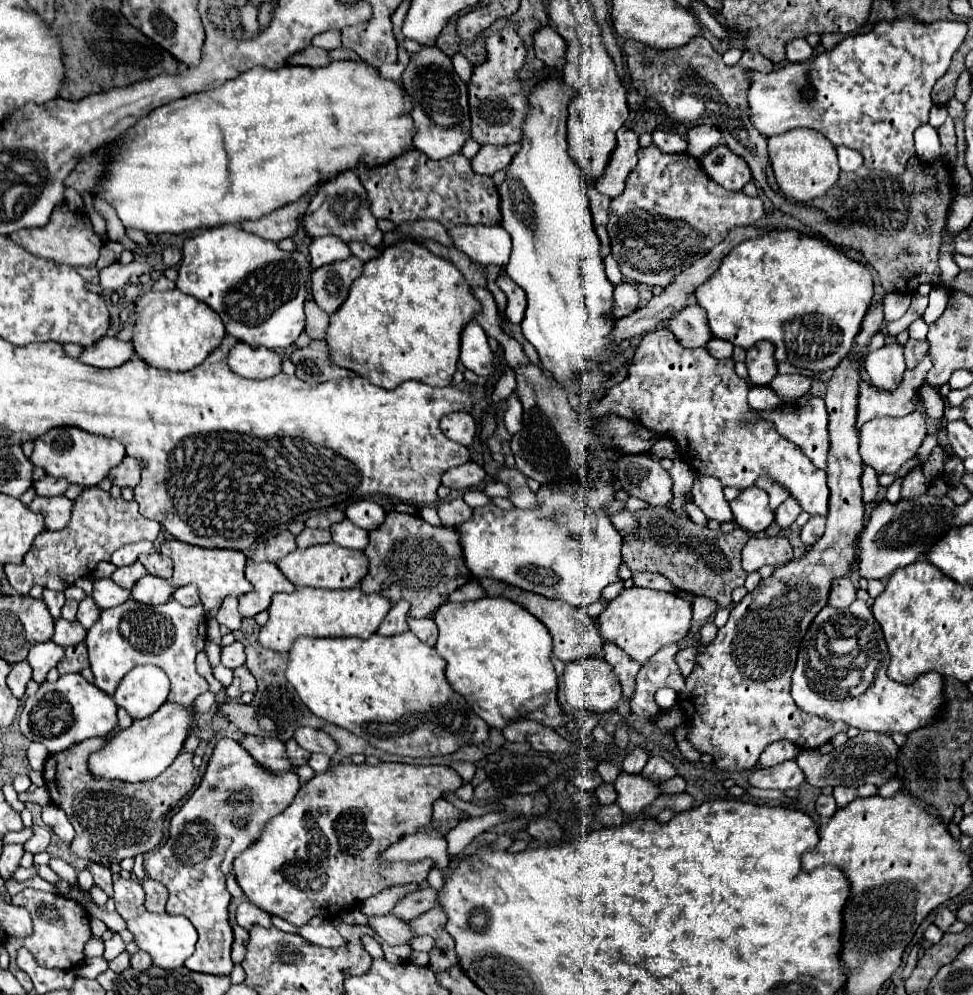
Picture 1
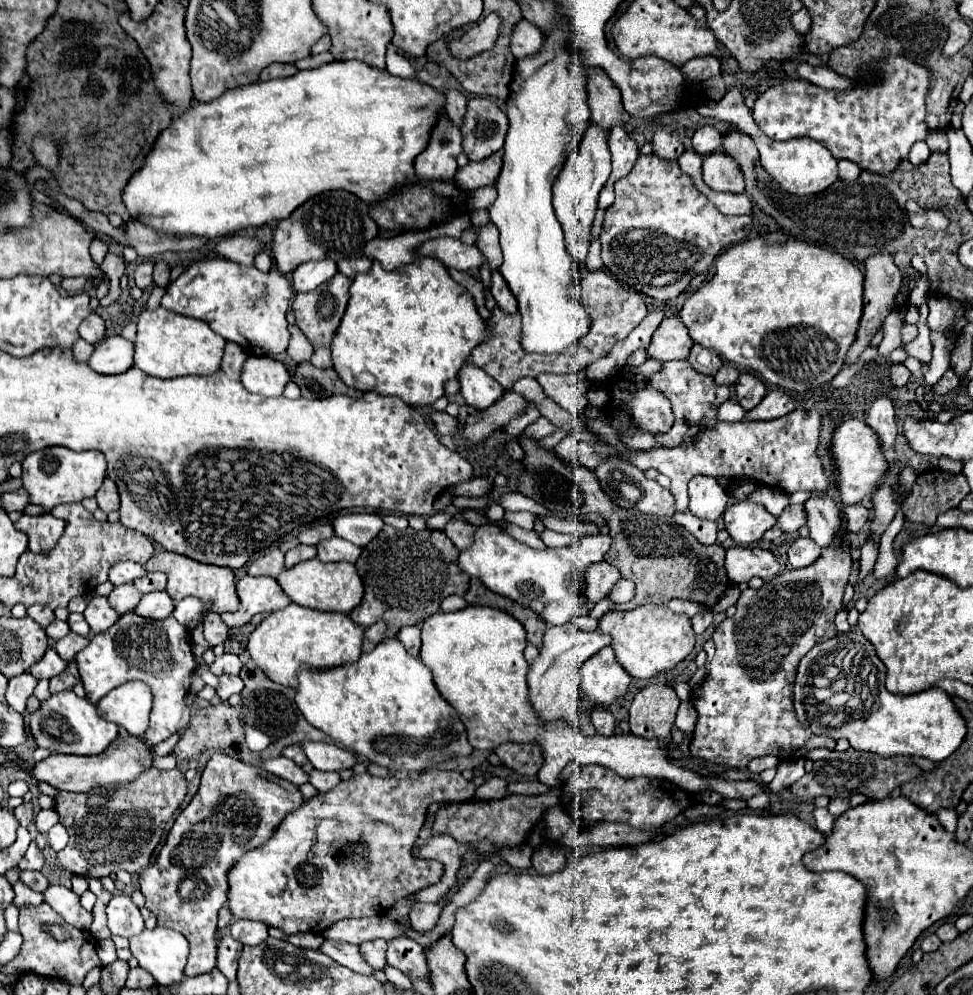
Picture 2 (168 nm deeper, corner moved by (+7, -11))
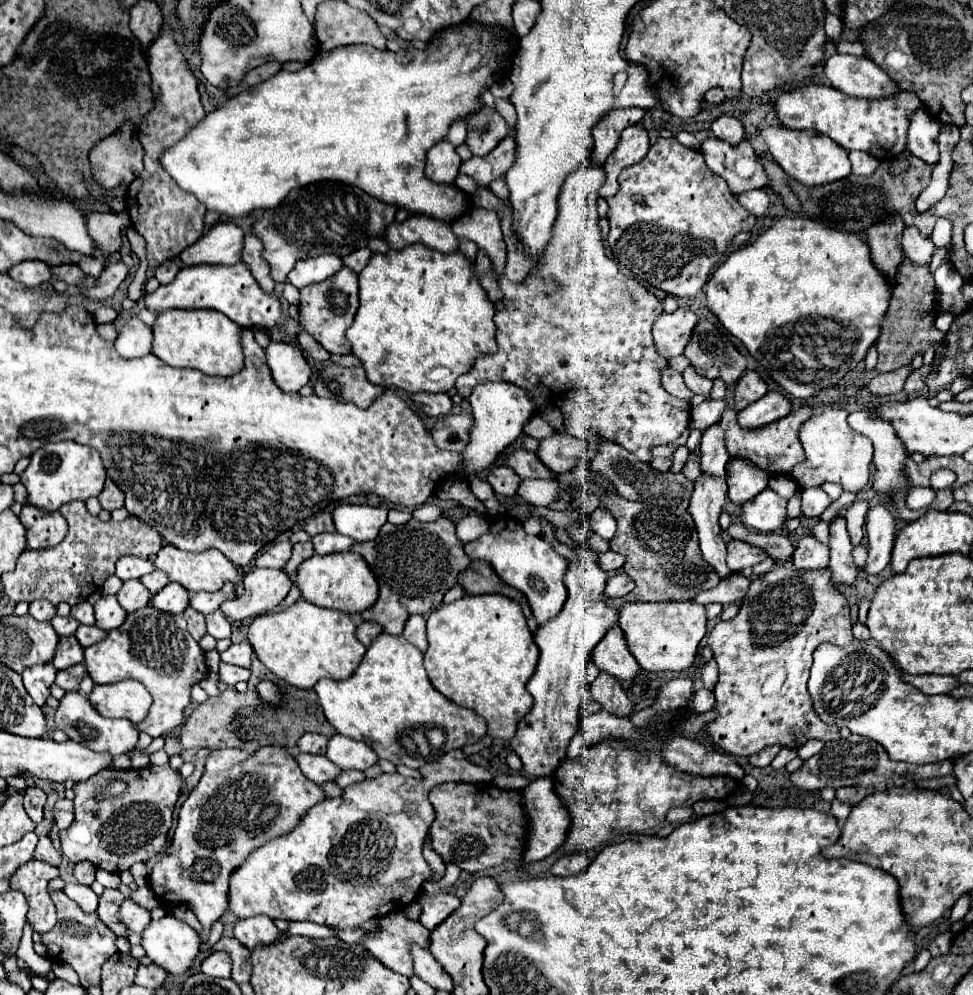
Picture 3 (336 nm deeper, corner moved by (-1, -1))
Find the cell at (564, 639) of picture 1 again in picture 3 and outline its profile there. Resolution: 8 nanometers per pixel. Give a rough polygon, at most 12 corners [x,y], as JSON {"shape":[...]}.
{"shape":[[485,561],[459,575],[467,595],[501,593],[533,619],[525,595],[501,579]]}

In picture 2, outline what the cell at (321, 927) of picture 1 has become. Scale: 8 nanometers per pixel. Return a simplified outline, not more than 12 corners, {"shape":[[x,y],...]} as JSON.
{"shape":[[325,941],[321,951],[337,963],[373,975],[359,945]]}

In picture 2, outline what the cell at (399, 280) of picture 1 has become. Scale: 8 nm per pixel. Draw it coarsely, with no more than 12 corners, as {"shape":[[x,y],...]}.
{"shape":[[433,257],[355,277],[347,387],[433,405],[487,325]]}

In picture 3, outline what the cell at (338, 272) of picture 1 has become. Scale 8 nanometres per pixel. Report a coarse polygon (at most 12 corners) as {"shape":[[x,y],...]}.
{"shape":[[357,273],[301,289],[301,327],[329,353],[349,353]]}

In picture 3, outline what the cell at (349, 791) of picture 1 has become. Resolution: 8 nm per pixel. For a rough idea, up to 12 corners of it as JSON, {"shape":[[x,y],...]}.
{"shape":[[461,749],[311,807],[231,875],[239,919],[403,911],[433,871],[429,791],[491,783]]}

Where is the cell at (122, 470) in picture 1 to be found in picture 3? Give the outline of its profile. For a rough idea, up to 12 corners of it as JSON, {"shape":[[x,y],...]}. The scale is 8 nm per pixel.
{"shape":[[113,479],[105,481],[99,501],[103,509],[123,507],[125,495]]}

